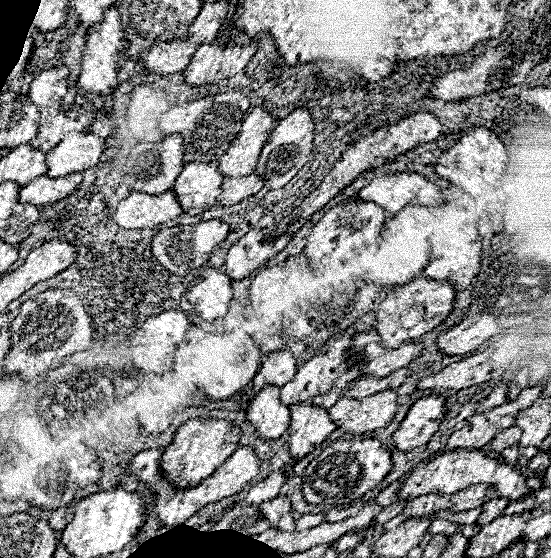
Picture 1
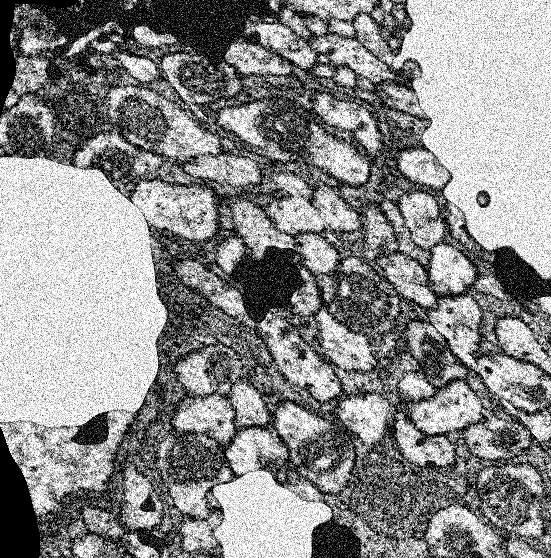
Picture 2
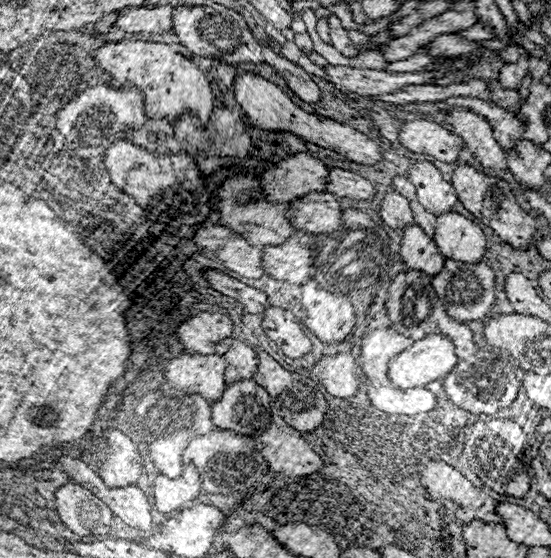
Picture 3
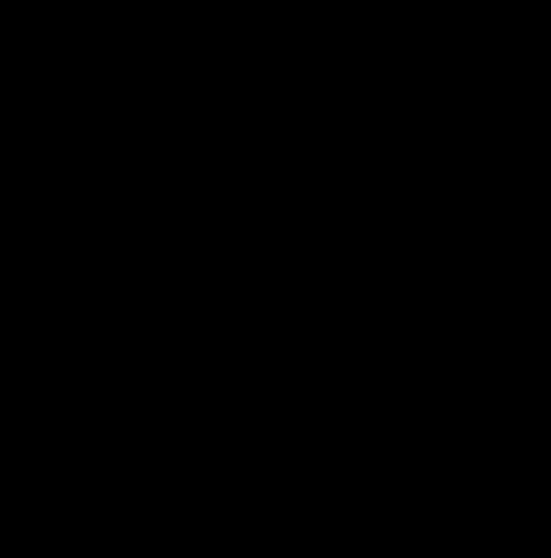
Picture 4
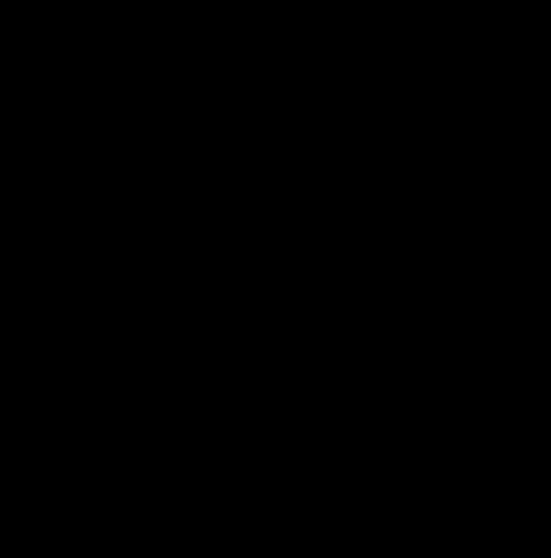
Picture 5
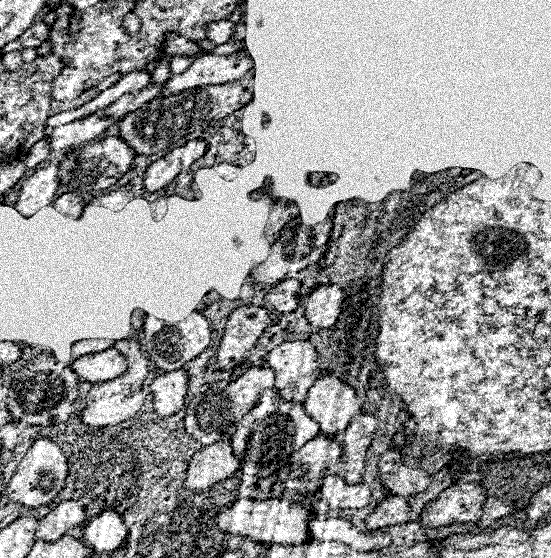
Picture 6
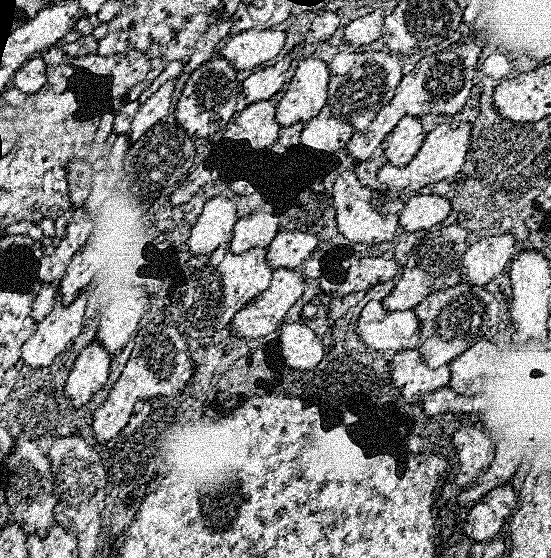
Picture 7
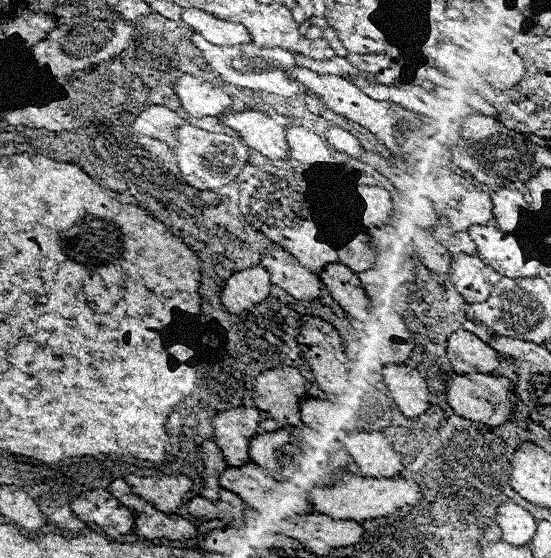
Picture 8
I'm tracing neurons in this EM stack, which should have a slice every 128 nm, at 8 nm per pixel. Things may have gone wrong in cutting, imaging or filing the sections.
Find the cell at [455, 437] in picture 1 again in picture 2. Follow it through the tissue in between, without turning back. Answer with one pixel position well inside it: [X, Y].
[344, 51]

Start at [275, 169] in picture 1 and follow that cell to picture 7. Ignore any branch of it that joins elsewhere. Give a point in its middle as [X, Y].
[301, 348]

